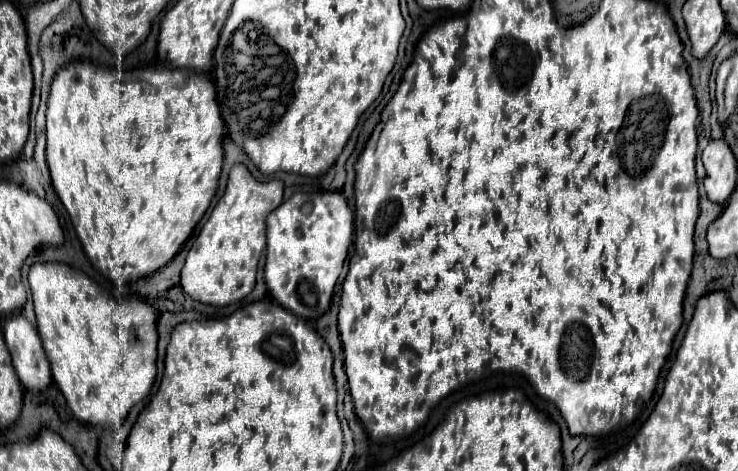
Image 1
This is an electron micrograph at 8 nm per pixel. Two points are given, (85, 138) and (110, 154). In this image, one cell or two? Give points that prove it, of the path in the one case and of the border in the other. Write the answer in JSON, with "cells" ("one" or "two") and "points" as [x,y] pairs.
{"cells":"one","points":[[98,153]]}

